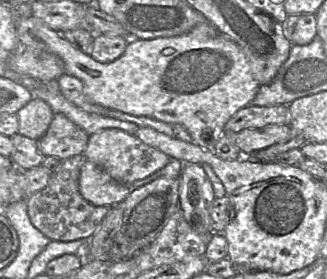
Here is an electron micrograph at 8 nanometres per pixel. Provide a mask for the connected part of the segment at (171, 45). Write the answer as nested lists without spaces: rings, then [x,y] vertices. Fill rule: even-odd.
[[[34,16],[22,19],[16,28],[21,46],[57,55],[63,61],[65,73],[82,82],[85,95],[93,102],[133,116],[181,124],[192,137],[192,143],[210,152],[214,151],[227,121],[238,110],[251,105],[261,86],[252,74],[245,53],[210,22],[199,24],[190,32],[175,37],[150,40],[130,38],[125,52],[110,63],[100,63],[92,56],[76,49],[61,33],[50,29]],[[207,132],[211,132],[210,139],[205,139]]]

